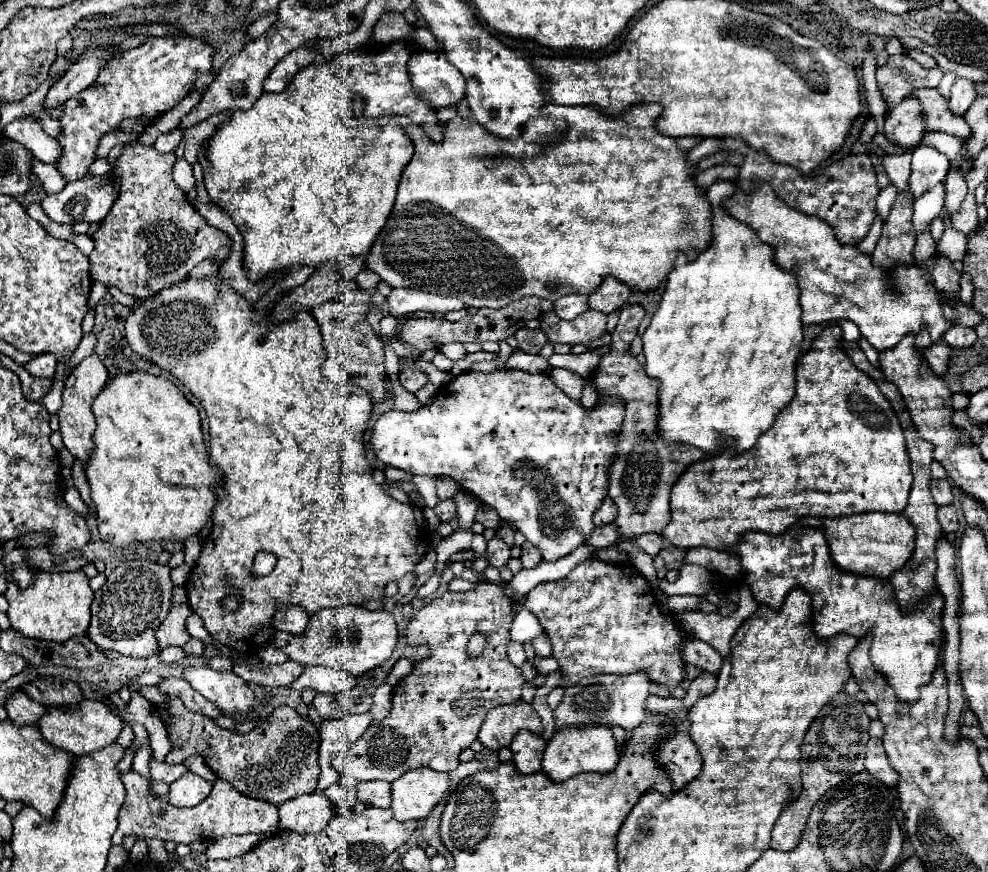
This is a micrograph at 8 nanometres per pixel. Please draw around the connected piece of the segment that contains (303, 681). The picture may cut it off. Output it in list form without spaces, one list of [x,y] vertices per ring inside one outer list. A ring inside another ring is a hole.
[[[307,666],[303,674],[291,684],[291,688],[295,690],[313,688],[315,692],[325,692],[325,694],[341,694],[351,690],[353,686],[355,686],[355,676],[325,666]]]

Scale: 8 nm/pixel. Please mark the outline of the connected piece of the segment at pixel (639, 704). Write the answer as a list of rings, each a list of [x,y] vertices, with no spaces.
[[[633,672],[629,676],[607,674],[607,676],[591,676],[583,678],[573,686],[565,688],[563,700],[559,708],[553,712],[555,716],[555,730],[565,724],[605,724],[605,726],[621,726],[625,730],[633,730],[643,722],[645,716],[645,700],[649,696],[649,674]]]

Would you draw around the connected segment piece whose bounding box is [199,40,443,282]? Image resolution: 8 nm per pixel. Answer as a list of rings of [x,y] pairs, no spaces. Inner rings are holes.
[[[397,40],[397,42],[389,42],[389,44],[381,46],[373,54],[369,54],[367,50],[365,52],[363,50],[351,50],[351,52],[343,52],[343,54],[331,58],[329,62],[311,64],[311,66],[303,68],[283,92],[279,92],[279,94],[263,92],[259,96],[259,100],[249,110],[235,110],[235,112],[231,112],[231,116],[223,124],[217,126],[217,130],[213,132],[213,136],[207,142],[203,142],[203,150],[201,150],[201,156],[199,156],[199,164],[203,166],[205,188],[209,192],[211,202],[217,204],[223,212],[227,212],[233,218],[233,224],[237,228],[243,228],[245,226],[245,230],[239,230],[239,232],[243,234],[243,268],[245,268],[247,278],[251,282],[261,282],[261,280],[271,278],[271,276],[275,276],[279,272],[287,272],[287,270],[291,270],[295,266],[311,266],[311,268],[317,270],[325,262],[339,264],[345,256],[359,258],[359,256],[365,256],[369,252],[369,248],[373,246],[373,240],[377,238],[377,234],[381,232],[381,228],[385,226],[385,222],[387,222],[387,218],[391,214],[391,208],[393,208],[395,194],[397,194],[397,188],[401,179],[401,172],[405,170],[405,166],[409,164],[409,160],[413,156],[413,142],[403,132],[401,124],[397,124],[397,120],[377,120],[377,118],[407,116],[411,122],[423,126],[431,140],[437,142],[437,140],[443,138],[443,132],[439,128],[439,120],[435,116],[433,106],[429,106],[427,102],[419,100],[415,96],[415,92],[411,90],[411,86],[409,86],[409,76],[405,72],[407,70],[405,68],[405,62],[409,60],[409,48],[411,48],[409,42]],[[355,94],[361,94],[361,98],[365,100],[363,118],[373,118],[373,120],[353,118],[351,98]]]

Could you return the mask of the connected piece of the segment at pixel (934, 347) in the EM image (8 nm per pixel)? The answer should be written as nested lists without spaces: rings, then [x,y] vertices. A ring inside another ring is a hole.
[[[939,340],[939,342],[933,342],[929,348],[925,348],[923,352],[927,364],[931,366],[931,370],[937,374],[937,376],[943,376],[945,370],[947,370],[947,360],[949,360],[949,346]]]

